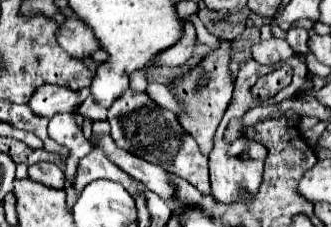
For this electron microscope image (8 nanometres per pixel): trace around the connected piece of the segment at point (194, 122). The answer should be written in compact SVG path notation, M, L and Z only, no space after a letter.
M221 39L219 47L213 49L211 53L207 53L203 57L203 61L193 67L191 71L183 73L181 77L177 77L175 81L171 81L167 87L171 89L171 93L175 95L175 99L179 101L181 113L179 123L183 125L183 129L187 129L187 133L191 133L191 137L197 141L199 151L203 155L209 155L209 149L213 145L213 133L221 121L221 115L225 113L229 101L231 101L231 93L233 93L233 73L231 73L231 61L233 61L233 47L237 41L229 41L229 39Z

